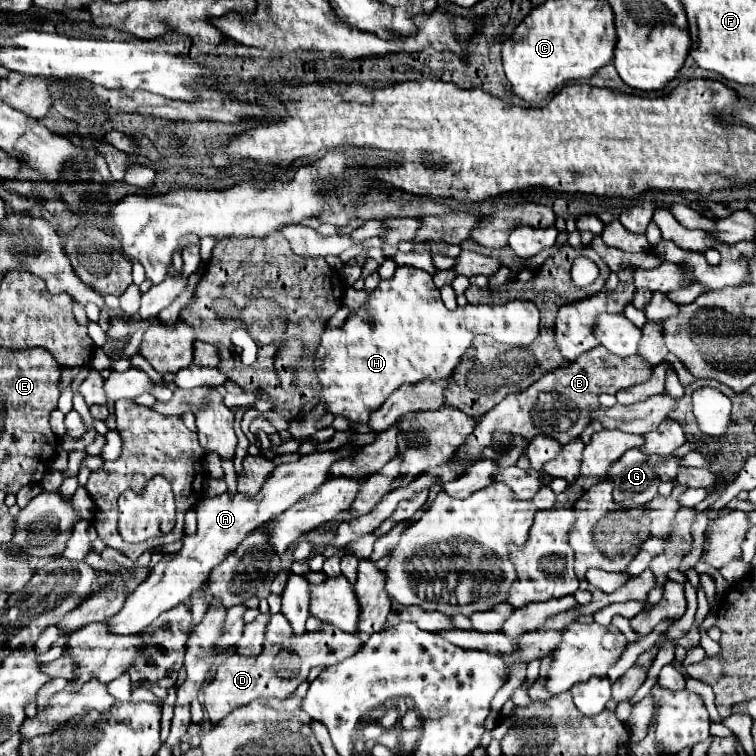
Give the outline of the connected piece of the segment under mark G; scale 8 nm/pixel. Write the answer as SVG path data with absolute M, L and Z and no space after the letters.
M637 448L635 450L627 450L627 454L623 454L623 458L619 458L619 462L615 462L615 466L611 466L611 470L607 472L607 480L615 482L613 500L623 510L637 508L639 504L645 504L651 498L655 498L657 486L661 482L673 480L679 468L681 468L679 466L679 458L675 458L675 456L645 456Z

